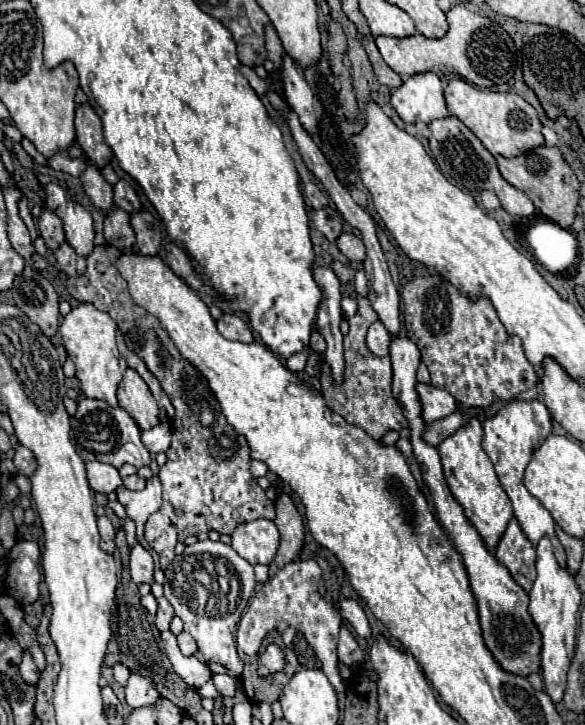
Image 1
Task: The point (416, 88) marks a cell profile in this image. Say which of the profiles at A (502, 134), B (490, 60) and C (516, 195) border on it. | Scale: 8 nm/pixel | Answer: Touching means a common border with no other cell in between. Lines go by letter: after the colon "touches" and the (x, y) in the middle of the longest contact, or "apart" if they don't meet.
A: touches (444, 99)
B: touches (424, 71)
C: touches (437, 118)

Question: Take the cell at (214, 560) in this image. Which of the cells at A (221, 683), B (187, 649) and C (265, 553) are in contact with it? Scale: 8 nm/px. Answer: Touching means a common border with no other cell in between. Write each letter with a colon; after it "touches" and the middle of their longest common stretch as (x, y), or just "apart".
A: touches (225, 674)
B: touches (193, 638)
C: touches (241, 555)

